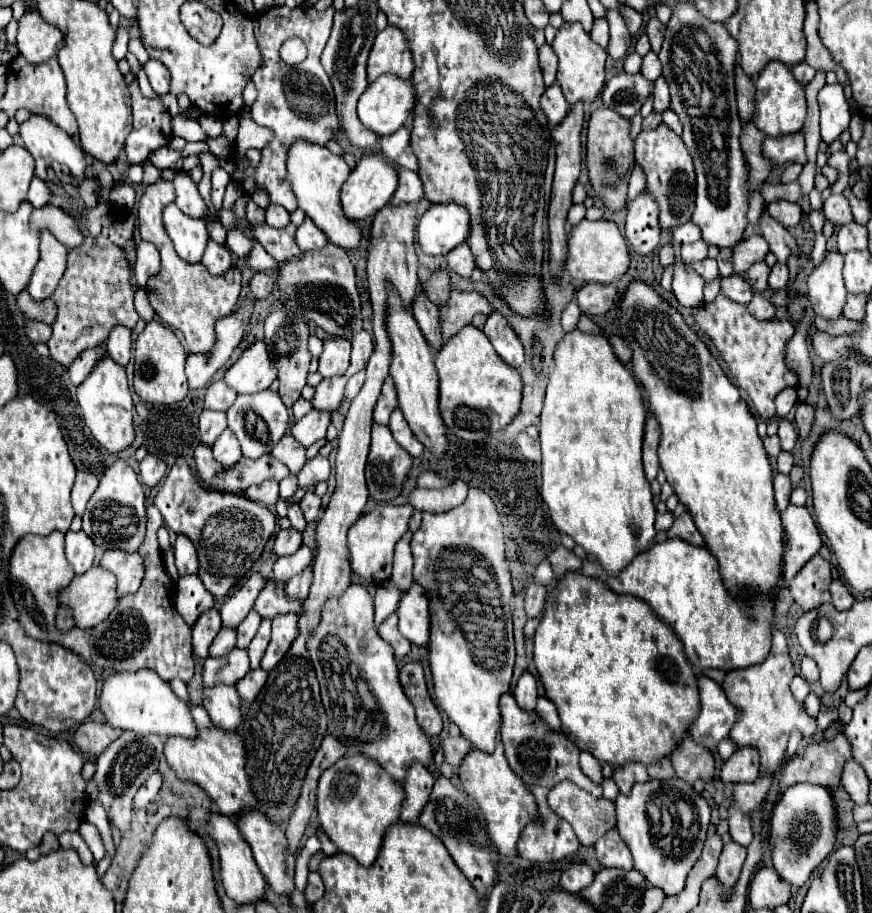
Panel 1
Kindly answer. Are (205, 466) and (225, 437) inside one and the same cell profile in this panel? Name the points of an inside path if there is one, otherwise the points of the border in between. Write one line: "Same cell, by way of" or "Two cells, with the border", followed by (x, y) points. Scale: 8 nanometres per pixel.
Two cells, with the border (212, 447), (215, 461), (218, 461), (219, 465), (227, 469), (235, 466), (240, 461), (240, 458), (243, 457)

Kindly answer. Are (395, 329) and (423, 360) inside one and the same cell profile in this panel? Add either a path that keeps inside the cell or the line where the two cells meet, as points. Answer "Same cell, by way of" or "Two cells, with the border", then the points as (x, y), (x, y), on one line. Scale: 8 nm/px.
Same cell, by way of (406, 336), (426, 354)

